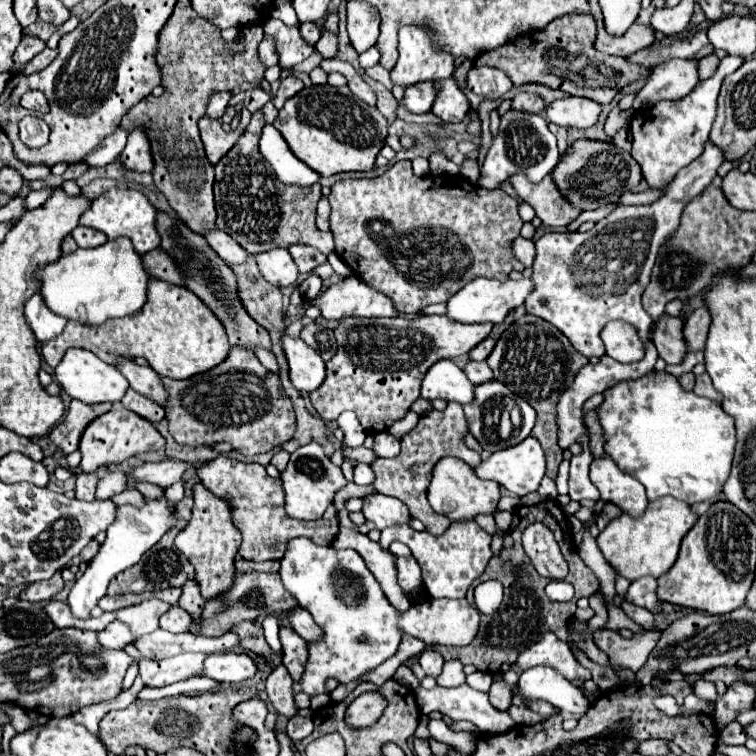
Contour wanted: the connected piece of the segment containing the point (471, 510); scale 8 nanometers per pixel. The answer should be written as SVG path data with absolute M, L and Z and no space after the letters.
M447 456L433 468L433 478L429 486L429 504L435 512L445 514L451 520L469 520L475 518L477 514L493 514L501 496L499 490L501 486L497 482L481 480L473 472L473 466L465 464L463 460Z

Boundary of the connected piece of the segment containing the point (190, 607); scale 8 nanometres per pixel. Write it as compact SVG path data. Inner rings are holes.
M189 580L183 586L183 592L181 592L181 598L179 598L177 604L181 604L181 608L185 608L191 614L193 620L201 614L203 598L201 598L201 592L199 592L199 584L195 580Z

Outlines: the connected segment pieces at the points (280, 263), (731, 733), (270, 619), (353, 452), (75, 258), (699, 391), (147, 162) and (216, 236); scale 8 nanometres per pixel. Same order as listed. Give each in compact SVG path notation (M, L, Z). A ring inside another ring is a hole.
M273 248L269 252L261 252L255 256L257 266L261 270L261 274L265 276L265 280L273 286L291 286L297 280L297 266L293 264L291 256L287 250L281 248Z
M731 722L729 726L725 726L719 734L719 738L729 744L729 746L737 746L737 744L745 744L747 736L745 736L745 728L739 722Z
M269 614L265 617L263 623L265 639L269 646L276 652L282 653L282 646L279 639L279 619L276 614Z
M359 446L359 448L341 448L345 460L351 460L351 462L365 462L365 464L371 464L371 460L375 460L375 452L365 448L365 446Z
M117 238L99 248L77 248L73 254L57 258L57 262L37 266L35 280L39 282L37 294L43 296L49 310L67 320L77 320L79 324L99 326L105 320L139 312L145 304L149 276L143 270L131 240Z
M701 374L701 376L697 376L697 380L695 380L695 390L693 390L697 396L705 396L705 398L709 398L709 400L715 400L715 402L721 402L723 400L723 396L713 388L713 384L711 384L711 380L709 380L709 374Z
M141 128L129 134L127 146L121 152L121 162L129 170L139 170L139 172L153 170L153 156L149 152L149 140L145 140L145 132L141 132Z
M217 228L211 230L211 232L207 232L205 238L207 238L207 242L215 248L215 252L217 252L225 262L229 262L229 264L243 264L243 262L249 258L249 254L247 254L229 234L225 234L225 232L217 230Z

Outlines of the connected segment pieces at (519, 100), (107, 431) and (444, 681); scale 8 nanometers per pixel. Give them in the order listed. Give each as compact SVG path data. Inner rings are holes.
M519 92L515 98L513 98L513 106L515 110L525 110L525 112L543 112L545 110L545 100L537 94L531 94L531 92Z
M115 402L109 412L97 416L97 420L93 420L93 424L89 424L81 434L81 442L79 442L79 452L83 456L81 470L85 474L95 474L103 466L121 464L137 454L151 450L157 452L163 448L165 448L165 438L155 430L155 426L149 420L133 414L121 402Z
M458 659L446 661L443 665L443 672L437 678L437 684L441 686L459 686L466 681L466 675L463 671L464 665Z

